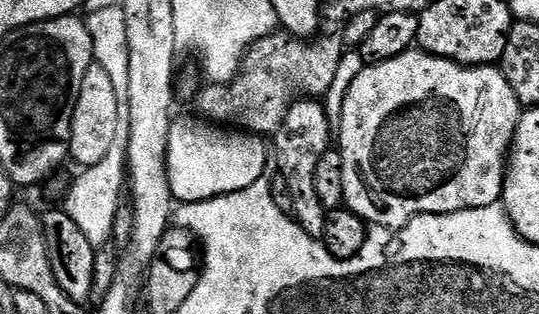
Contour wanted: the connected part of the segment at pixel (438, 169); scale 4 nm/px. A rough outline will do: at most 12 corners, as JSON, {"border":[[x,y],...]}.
{"border":[[418,47],[337,117],[346,208],[404,229],[496,204],[521,106]]}

